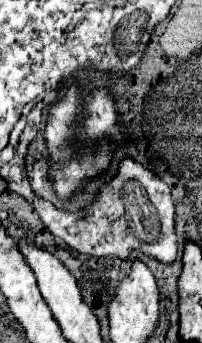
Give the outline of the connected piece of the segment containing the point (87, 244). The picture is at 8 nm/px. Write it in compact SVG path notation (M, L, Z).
M129 158L121 162L119 174L103 186L97 200L81 212L57 210L51 202L37 198L27 178L23 178L19 194L33 204L45 228L53 236L59 236L71 250L81 254L89 252L89 256L115 256L121 260L127 260L133 250L141 250L163 264L173 264L177 258L175 204L171 198L171 188L151 170Z

